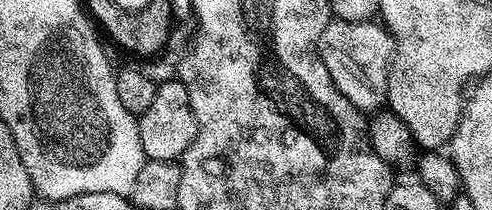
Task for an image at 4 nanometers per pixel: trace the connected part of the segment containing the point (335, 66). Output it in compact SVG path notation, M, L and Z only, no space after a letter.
M331 19L320 35L318 50L332 83L356 108L378 111L386 105L386 92L390 78L390 66L394 60L394 36L377 20L340 21Z

